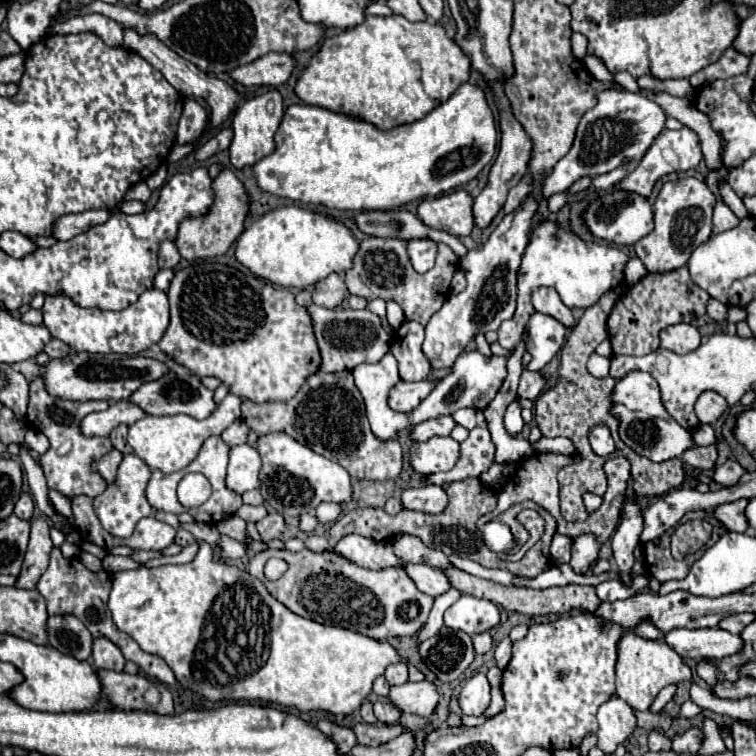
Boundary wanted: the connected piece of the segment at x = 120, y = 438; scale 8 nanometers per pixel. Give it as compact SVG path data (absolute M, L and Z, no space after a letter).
M121 424L117 426L113 432L111 432L111 442L113 442L113 448L117 448L121 454L129 454L133 452L133 448L127 444L127 426Z

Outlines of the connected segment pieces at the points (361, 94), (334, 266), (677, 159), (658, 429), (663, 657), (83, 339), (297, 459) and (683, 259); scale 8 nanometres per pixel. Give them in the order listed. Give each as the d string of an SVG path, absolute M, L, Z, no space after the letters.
M391 14L387 18L367 16L363 24L349 28L323 42L321 50L311 58L295 84L295 94L311 106L321 106L331 112L347 114L369 122L379 130L391 130L401 124L421 120L435 106L447 100L461 84L469 80L471 60L459 52L459 46L447 38L441 24L409 22L403 16Z
M293 204L263 214L247 230L243 230L237 238L235 258L255 276L265 278L277 286L305 288L333 272L341 274L351 268L351 260L357 248L359 244L345 224L327 218L321 212Z
M663 128L661 134L653 140L653 144L649 146L649 150L645 152L645 156L639 160L639 166L629 172L621 182L617 182L615 186L625 190L625 192L635 192L635 194L641 194L645 198L649 198L655 182L665 176L665 174L671 174L671 172L685 172L689 168L695 168L699 162L703 160L703 154L701 154L701 144L699 144L699 138L693 130L689 128L681 128L677 132L673 130L667 130Z
M639 370L625 374L621 380L615 382L611 398L613 404L609 412L619 420L619 438L641 456L647 456L655 462L663 462L679 458L683 450L693 446L691 432L679 426L663 408L659 400L659 386L655 384L655 378L651 374Z
M627 632L621 636L617 644L617 696L625 700L633 710L645 710L651 706L659 690L663 690L667 684L677 682L679 678L691 678L691 670L681 662L681 656L677 652L671 652L663 638L657 640L645 640L633 632Z
M149 288L139 296L135 304L121 312L107 312L99 308L79 308L71 304L67 296L47 296L41 308L43 324L51 336L69 344L75 352L99 352L99 354L139 354L151 344L157 344L169 324L169 300L165 292Z
M271 432L257 438L257 452L261 456L259 470L259 492L265 502L275 508L285 518L301 516L303 512L315 512L317 504L323 500L349 502L351 500L351 478L345 468L325 456L313 452L305 444L293 440L285 432Z
M681 178L677 182L667 182L663 184L655 204L653 204L653 214L655 214L655 228L651 234L641 238L635 244L635 254L643 262L643 266L649 272L671 272L675 268L681 268L687 264L691 252L697 248L695 236L699 232L699 244L711 236L713 230L713 208L715 208L715 194L707 188L705 182L697 178Z

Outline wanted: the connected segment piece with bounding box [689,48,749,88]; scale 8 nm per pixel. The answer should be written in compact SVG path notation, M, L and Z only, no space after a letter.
M727 48L723 52L723 56L715 62L715 64L709 64L705 66L703 70L695 72L689 82L693 88L699 88L711 80L717 80L717 78L731 78L731 76L737 76L739 72L745 72L747 70L747 64L749 64L749 56L745 54L739 54L737 50L733 48Z

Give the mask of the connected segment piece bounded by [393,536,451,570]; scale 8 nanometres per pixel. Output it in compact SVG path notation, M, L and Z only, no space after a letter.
M399 536L393 542L393 552L403 562L421 562L421 564L429 564L429 566L435 566L435 568L441 568L441 570L451 566L449 558L441 550L427 548L415 536Z

